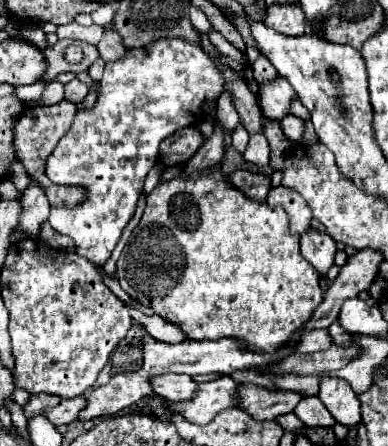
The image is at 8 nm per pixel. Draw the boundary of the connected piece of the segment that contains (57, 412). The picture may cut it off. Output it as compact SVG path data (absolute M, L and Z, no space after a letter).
M37 393L37 395L31 395L23 411L25 411L25 417L45 415L53 425L69 425L79 419L79 413L85 409L85 403L87 403L85 395L73 397L73 399L61 399L59 395Z

